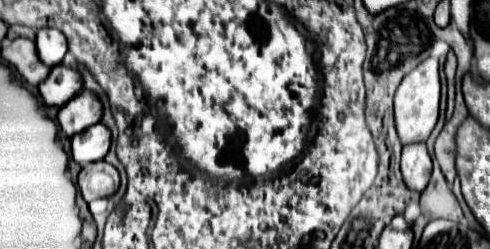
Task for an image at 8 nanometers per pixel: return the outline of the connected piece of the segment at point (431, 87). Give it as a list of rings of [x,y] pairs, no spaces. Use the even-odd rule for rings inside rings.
[[[429,57],[427,61],[421,61],[407,77],[403,77],[397,93],[395,93],[395,127],[399,133],[399,139],[403,145],[407,143],[417,143],[417,141],[427,141],[431,135],[437,115],[439,115],[439,65],[435,57]]]

